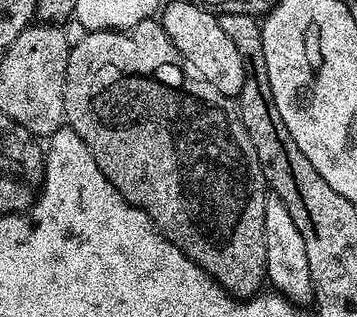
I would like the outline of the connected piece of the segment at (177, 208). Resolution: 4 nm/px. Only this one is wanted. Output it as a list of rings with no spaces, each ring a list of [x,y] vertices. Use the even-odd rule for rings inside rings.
[[[155,17],[134,24],[129,30],[93,30],[83,35],[85,38],[75,39],[68,52],[68,63],[64,73],[64,120],[67,129],[73,130],[86,144],[90,156],[94,156],[94,164],[114,184],[117,194],[121,194],[131,206],[141,210],[143,217],[153,222],[160,235],[170,240],[188,257],[198,264],[233,298],[246,299],[261,293],[266,282],[266,200],[270,193],[264,173],[258,160],[258,152],[254,152],[254,140],[250,140],[250,132],[242,124],[237,103],[231,98],[222,96],[210,80],[206,80],[174,48],[170,36],[161,28]]]

